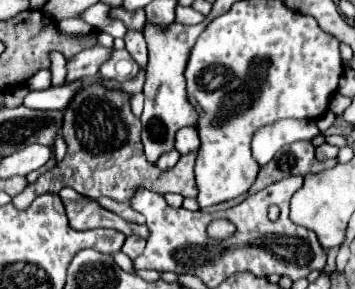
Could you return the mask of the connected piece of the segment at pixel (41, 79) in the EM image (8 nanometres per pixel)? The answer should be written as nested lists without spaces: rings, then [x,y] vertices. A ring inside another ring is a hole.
[[[38,71],[30,81],[28,81],[28,89],[30,91],[42,91],[50,87],[50,71]]]

